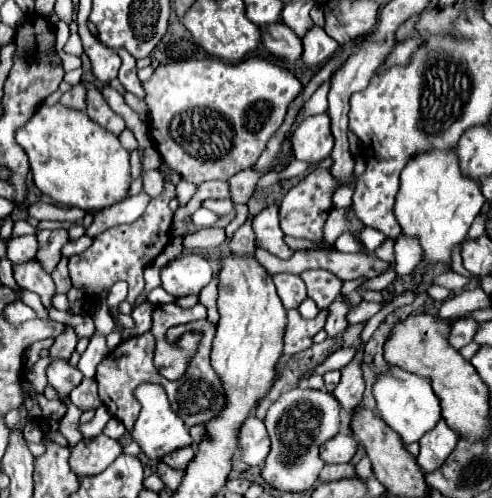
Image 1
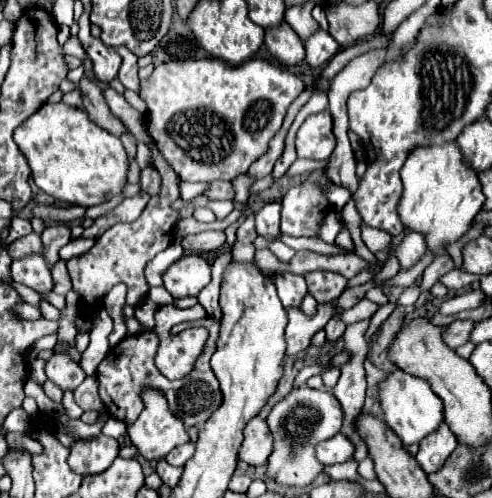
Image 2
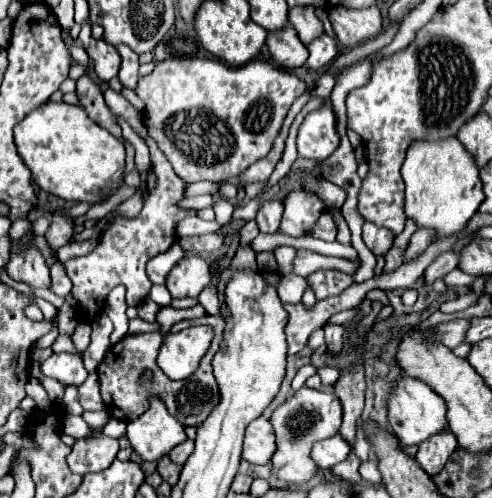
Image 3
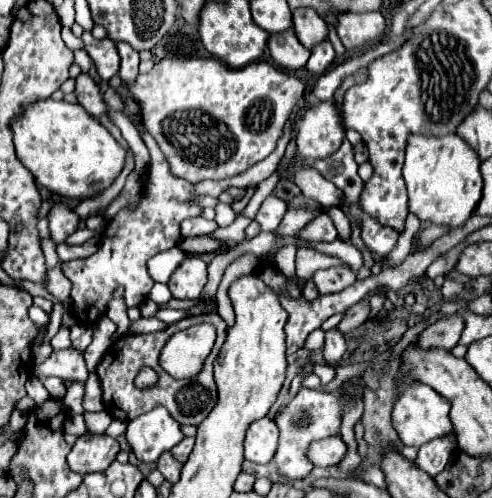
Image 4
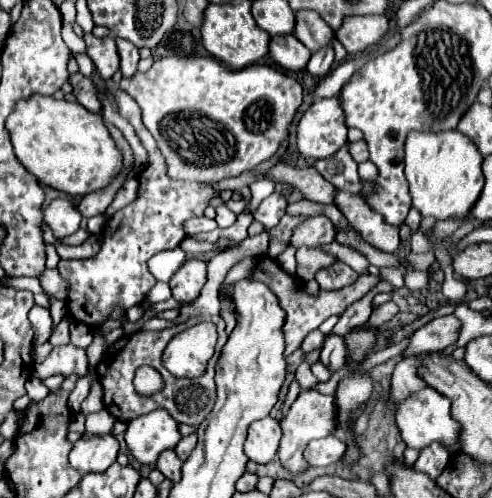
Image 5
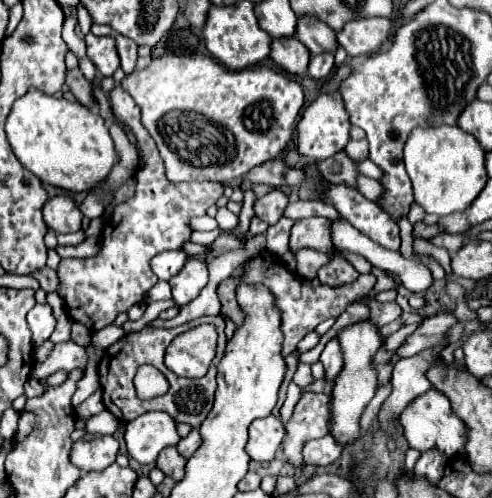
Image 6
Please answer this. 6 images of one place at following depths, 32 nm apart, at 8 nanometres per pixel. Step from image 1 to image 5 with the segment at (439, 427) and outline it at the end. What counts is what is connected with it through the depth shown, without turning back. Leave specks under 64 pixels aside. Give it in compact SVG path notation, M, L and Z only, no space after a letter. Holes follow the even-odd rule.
M438 442L430 444L428 448L420 450L420 458L416 460L414 470L436 480L440 476L440 472L446 468L448 458L450 458L450 454L446 452L446 448L442 448Z

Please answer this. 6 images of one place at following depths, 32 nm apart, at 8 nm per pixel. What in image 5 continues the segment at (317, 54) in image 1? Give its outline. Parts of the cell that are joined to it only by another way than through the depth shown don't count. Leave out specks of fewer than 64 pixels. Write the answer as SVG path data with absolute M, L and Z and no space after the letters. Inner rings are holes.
M322 48L316 54L312 54L306 70L314 78L324 78L332 70L332 64L334 64L334 50L332 48Z

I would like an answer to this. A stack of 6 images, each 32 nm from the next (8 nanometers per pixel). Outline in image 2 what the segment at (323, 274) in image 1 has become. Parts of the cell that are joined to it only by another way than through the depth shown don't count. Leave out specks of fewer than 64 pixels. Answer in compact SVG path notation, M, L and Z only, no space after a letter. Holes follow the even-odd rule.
M324 270L310 272L304 278L306 278L306 284L308 284L308 292L320 304L338 298L348 284L348 280L344 280L344 276L336 276L336 272L324 272Z

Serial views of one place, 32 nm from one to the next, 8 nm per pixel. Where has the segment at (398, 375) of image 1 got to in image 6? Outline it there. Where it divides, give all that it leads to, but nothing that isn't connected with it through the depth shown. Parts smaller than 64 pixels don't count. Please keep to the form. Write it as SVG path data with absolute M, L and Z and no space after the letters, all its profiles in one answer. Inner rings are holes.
M430 390L424 396L416 398L400 416L400 424L404 428L404 438L408 440L410 448L416 448L420 452L438 450L444 454L446 460L452 460L454 456L464 456L464 446L468 442L468 428L466 424L452 412L450 400L438 392Z

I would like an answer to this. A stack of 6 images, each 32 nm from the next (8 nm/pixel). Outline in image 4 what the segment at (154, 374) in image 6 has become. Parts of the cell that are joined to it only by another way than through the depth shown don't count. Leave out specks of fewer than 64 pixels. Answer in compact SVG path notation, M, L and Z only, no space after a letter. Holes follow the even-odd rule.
M142 368L138 372L138 376L135 379L135 385L140 390L146 390L146 388L154 388L158 384L158 374L152 370L152 368Z

